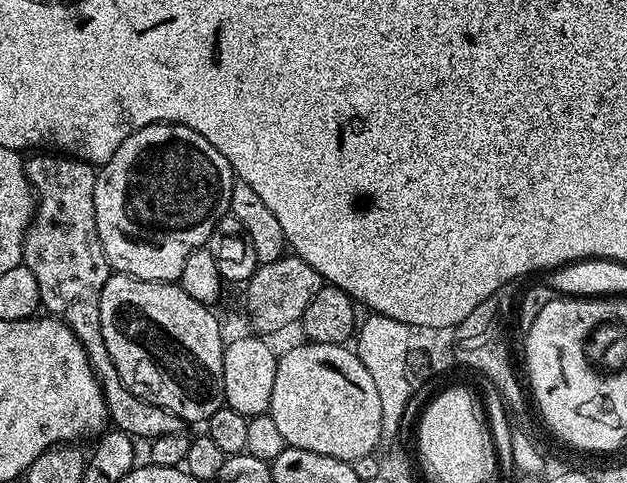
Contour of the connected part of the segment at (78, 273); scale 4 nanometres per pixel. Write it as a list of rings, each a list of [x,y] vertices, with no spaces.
[[[71,154],[51,155],[55,156],[28,155],[25,160],[27,180],[35,197],[35,214],[23,239],[23,263],[37,277],[40,305],[54,319],[68,325],[87,349],[91,368],[103,387],[110,423],[118,431],[132,438],[154,438],[182,432],[185,428],[182,418],[164,408],[143,403],[123,385],[113,366],[113,358],[109,358],[109,350],[105,350],[101,340],[98,307],[101,290],[113,269],[105,258],[97,234],[97,218],[93,210],[96,169],[86,160]]]

